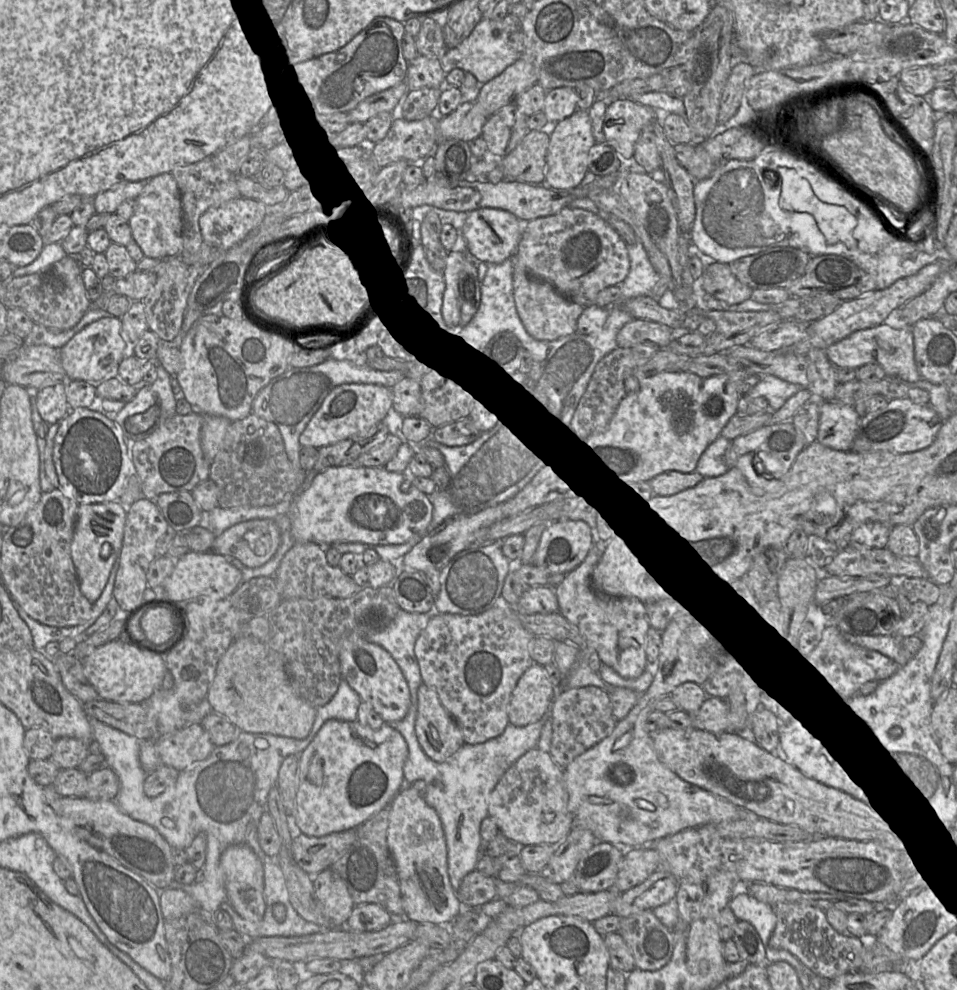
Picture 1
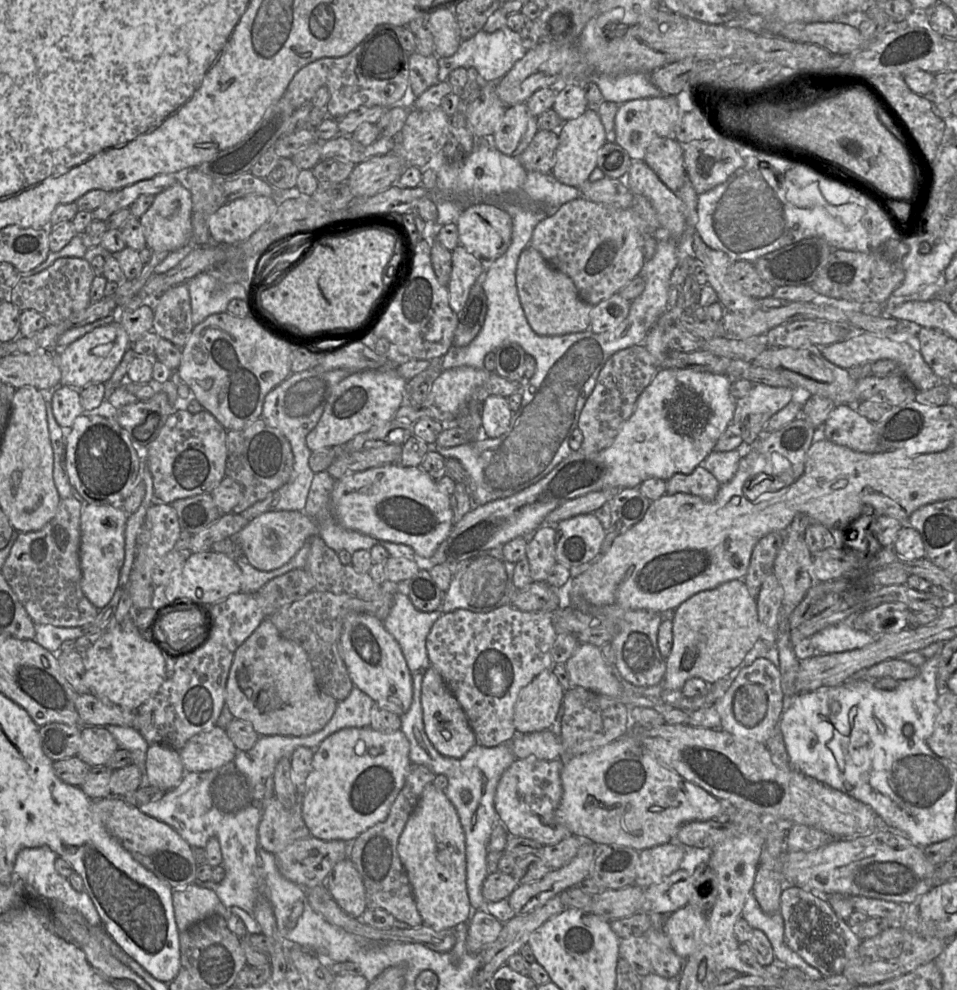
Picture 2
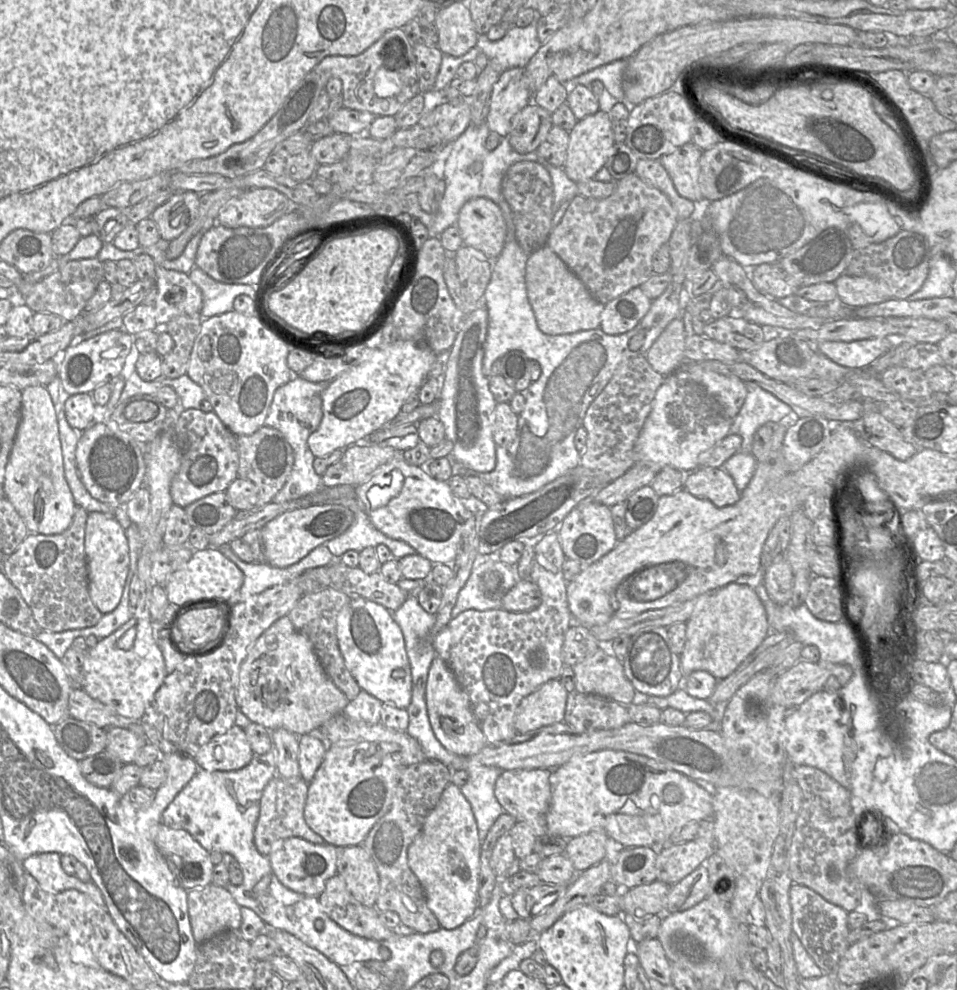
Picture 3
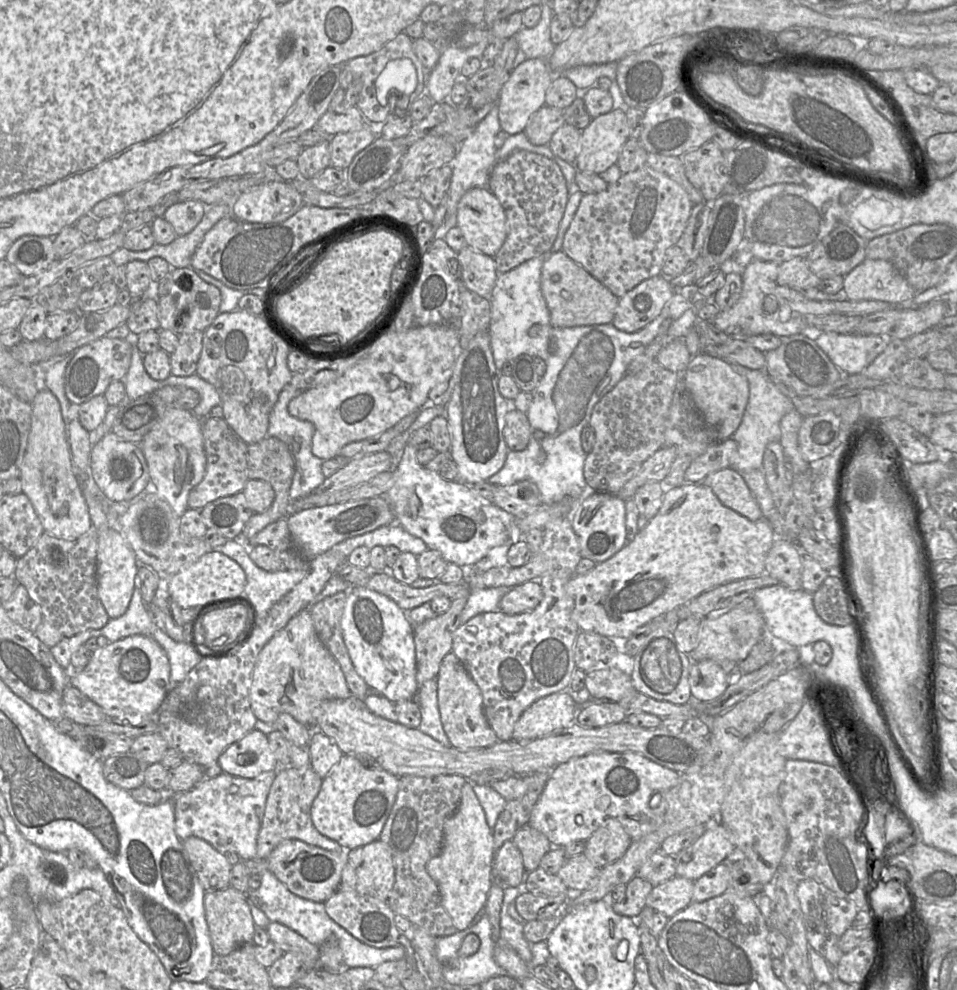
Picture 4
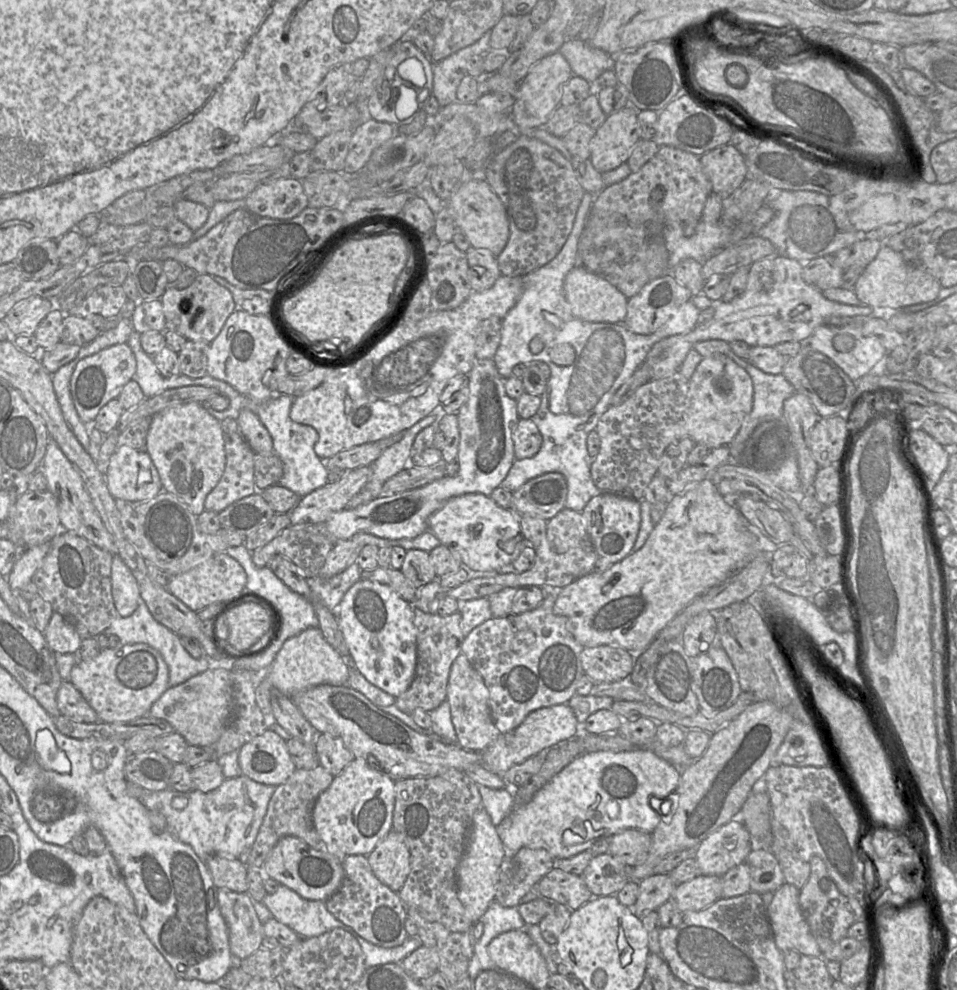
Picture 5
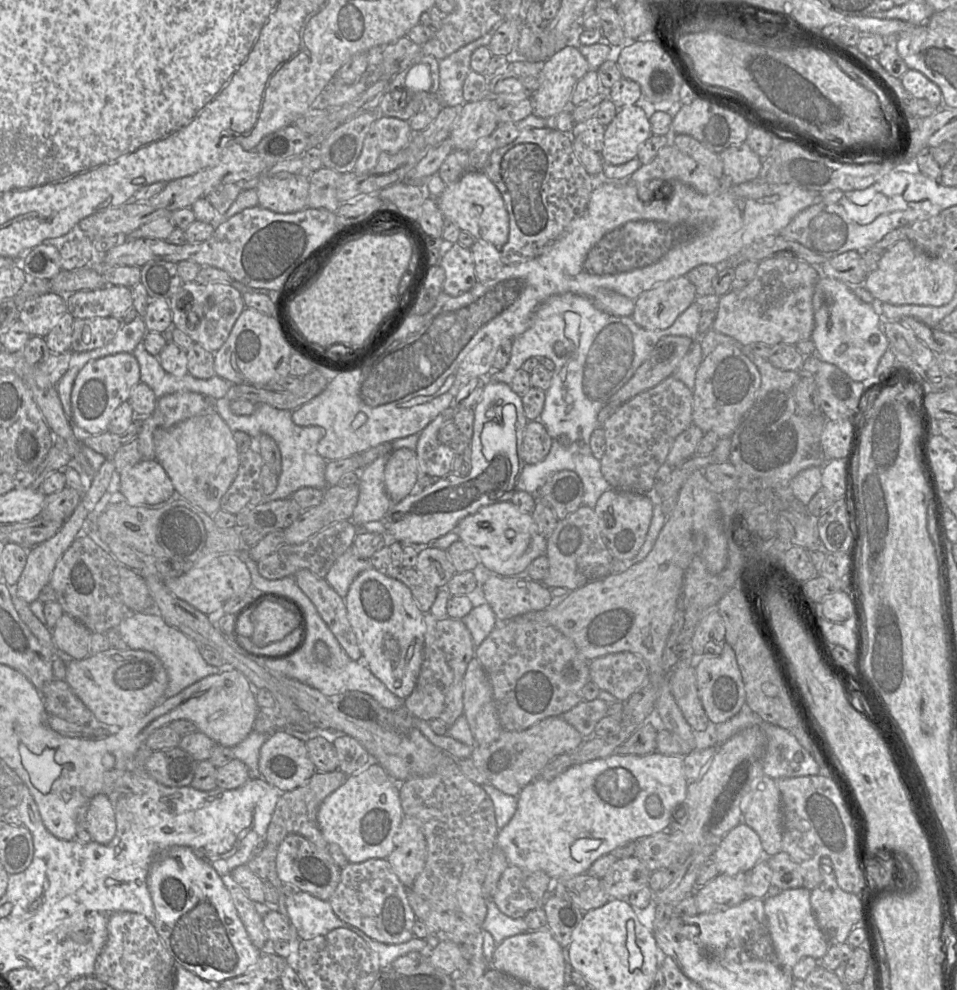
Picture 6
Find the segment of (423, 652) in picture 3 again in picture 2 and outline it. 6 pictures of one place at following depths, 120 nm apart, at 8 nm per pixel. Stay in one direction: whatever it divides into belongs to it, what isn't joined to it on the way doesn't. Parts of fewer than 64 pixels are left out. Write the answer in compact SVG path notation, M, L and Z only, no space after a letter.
M404 591L394 595L393 606L383 621L385 629L398 642L412 678L412 689L419 673L424 676L431 666L426 649L426 638L441 611L423 612L415 608Z

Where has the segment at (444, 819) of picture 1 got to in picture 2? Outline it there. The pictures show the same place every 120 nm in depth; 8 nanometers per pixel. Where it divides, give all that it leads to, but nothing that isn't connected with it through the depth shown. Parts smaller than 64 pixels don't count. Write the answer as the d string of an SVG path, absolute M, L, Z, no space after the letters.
M419 673L415 679L415 689L410 708L401 717L400 730L409 741L409 758L411 764L423 765L436 775L445 775L448 785L443 790L455 807L465 834L466 844L466 886L472 907L480 908L486 905L482 895L482 885L489 874L486 857L488 843L493 827L500 823L494 806L494 796L497 784L504 771L513 763L511 743L506 742L495 747L474 745L462 758L451 758L440 754L428 739L423 723L423 711L420 701L423 675Z

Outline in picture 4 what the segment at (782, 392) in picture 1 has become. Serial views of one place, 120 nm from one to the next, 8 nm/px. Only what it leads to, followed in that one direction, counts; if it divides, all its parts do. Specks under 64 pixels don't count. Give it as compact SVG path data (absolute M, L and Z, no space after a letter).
M729 363L732 368L744 377L749 385L749 398L742 421L732 435L737 442L737 451L732 456L731 468L739 473L762 469L763 454L766 446L781 439L781 419L785 414L795 409L790 398L784 395L775 385L765 370L751 370L739 364Z

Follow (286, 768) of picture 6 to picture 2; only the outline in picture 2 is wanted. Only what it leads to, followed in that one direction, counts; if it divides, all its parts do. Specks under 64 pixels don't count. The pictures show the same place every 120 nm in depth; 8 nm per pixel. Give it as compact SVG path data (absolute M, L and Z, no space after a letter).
M218 726L190 738L178 751L186 773L205 772L232 761L237 748Z

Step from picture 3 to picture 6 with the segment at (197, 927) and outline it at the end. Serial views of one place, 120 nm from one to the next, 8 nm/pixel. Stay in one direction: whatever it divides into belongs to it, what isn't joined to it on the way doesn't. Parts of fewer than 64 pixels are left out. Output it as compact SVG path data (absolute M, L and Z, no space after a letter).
M230 875L222 877L222 881L229 890L232 902L250 941L256 948L260 950L263 949L268 940L262 921L263 916L257 913L253 906L253 901L247 897L243 889L230 877Z

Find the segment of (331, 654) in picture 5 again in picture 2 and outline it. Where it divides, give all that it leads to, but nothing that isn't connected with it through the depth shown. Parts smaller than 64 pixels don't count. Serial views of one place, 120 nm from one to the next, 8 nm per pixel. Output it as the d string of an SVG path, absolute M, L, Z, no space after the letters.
M264 619L235 651L226 683L226 708L235 719L250 722L260 736L308 736L333 716L337 700L320 691L306 651L283 637Z

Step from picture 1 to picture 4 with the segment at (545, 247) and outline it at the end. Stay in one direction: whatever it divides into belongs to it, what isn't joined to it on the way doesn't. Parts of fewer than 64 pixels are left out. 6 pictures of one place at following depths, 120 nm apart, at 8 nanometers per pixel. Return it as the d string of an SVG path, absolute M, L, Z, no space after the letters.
M645 164L623 174L602 192L583 194L565 233L562 251L620 298L644 280L661 274L666 250L677 244L693 206L681 185Z

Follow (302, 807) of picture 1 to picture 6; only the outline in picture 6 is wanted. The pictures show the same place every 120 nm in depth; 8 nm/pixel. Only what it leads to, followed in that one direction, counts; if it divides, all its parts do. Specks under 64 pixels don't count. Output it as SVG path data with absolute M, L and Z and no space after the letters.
M371 762L361 771L347 776L345 783L324 799L317 814L324 838L337 845L350 863L360 863L370 858L386 859L394 848L394 836L403 817L398 783L376 762Z

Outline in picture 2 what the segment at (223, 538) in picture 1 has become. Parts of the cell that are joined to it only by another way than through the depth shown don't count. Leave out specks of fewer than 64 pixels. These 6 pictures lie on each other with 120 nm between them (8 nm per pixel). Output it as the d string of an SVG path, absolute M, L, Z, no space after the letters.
M272 511L251 520L233 538L241 555L254 568L271 571L280 568L313 536L318 535L317 523L303 511Z

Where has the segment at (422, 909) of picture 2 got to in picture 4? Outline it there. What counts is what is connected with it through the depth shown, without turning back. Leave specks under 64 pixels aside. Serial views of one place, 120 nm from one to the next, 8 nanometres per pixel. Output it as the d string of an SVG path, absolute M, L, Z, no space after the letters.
M473 783L462 787L457 810L446 820L443 846L438 855L430 859L426 870L437 883L442 905L458 931L465 930L485 906L493 883L493 859L496 853L492 829L488 826L484 810L473 790Z

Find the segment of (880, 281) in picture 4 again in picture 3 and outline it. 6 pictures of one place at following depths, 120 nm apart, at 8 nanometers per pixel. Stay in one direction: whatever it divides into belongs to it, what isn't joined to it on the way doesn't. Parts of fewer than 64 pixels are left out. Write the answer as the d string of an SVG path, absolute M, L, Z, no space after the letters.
M843 273L834 283L837 298L847 307L858 308L890 299L888 287L868 277Z

